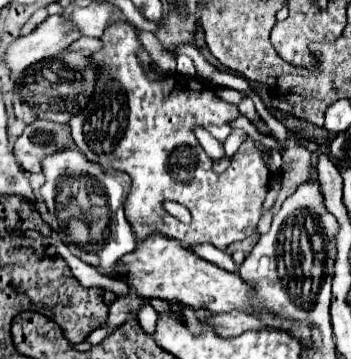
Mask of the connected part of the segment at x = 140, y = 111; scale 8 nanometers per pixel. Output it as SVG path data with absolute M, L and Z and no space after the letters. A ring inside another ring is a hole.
M117 23L105 29L103 49L91 55L91 61L99 63L95 95L89 99L87 109L69 121L73 141L81 149L81 153L87 159L99 163L101 169L121 171L131 177L131 191L125 201L125 217L139 239L145 239L157 231L159 235L177 239L181 243L211 243L217 249L225 251L231 243L247 239L257 227L261 205L269 189L271 173L267 165L263 163L259 151L255 149L253 139L247 139L241 145L239 153L231 159L231 167L223 175L215 175L213 173L214 160L205 157L205 151L193 137L193 127L206 128L217 140L224 143L233 130L229 122L239 117L237 107L217 99L215 91L209 85L199 83L197 79L191 79L191 77L169 75L159 83L151 83L145 77L141 63L137 61L139 47L141 43L131 25ZM165 201L175 201L187 207L189 213L193 215L191 225L183 225L173 215L169 215L163 207Z

